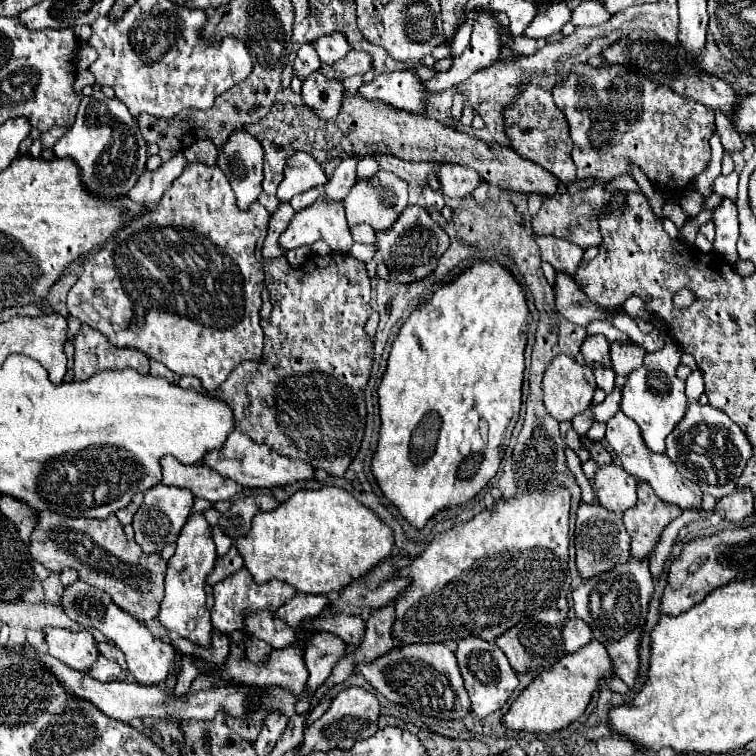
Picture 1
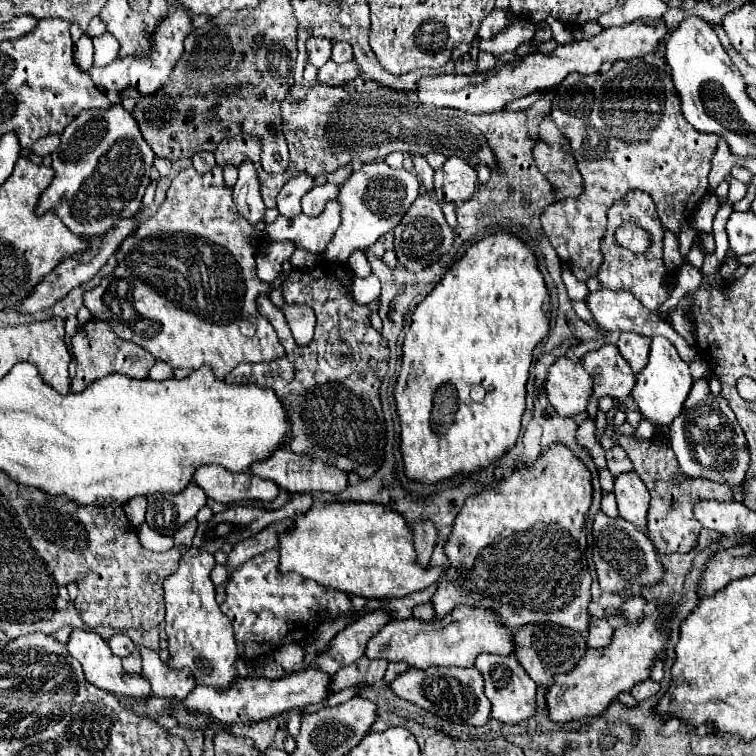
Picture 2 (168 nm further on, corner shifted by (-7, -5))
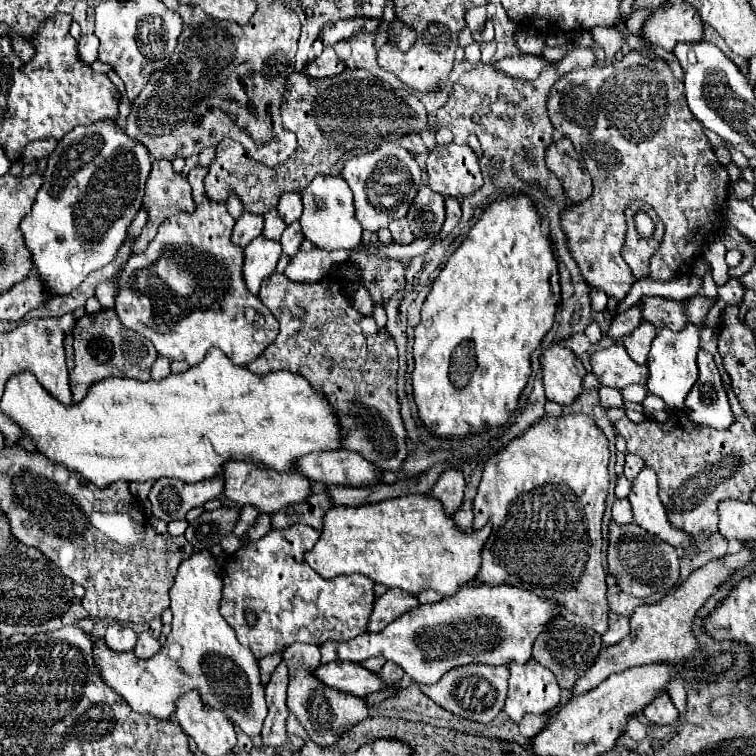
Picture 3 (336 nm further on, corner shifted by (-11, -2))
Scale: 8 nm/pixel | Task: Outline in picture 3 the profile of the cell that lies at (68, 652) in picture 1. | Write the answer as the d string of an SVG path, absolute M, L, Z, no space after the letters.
M207 549L195 551L189 559L185 559L179 565L175 583L171 587L171 611L173 611L171 627L173 629L171 629L165 645L161 647L161 651L157 655L153 655L151 659L141 661L135 657L135 653L111 651L103 643L103 639L95 639L95 661L99 663L99 671L105 679L105 683L113 691L117 691L137 713L145 713L145 715L151 715L157 719L169 719L175 713L177 699L181 695L185 695L187 691L195 689L195 691L199 691L203 705L223 711L225 717L231 719L231 723L235 723L243 733L247 733L249 737L255 737L255 735L261 735L261 727L267 717L265 685L261 683L257 657L251 653L249 647L243 647L237 641L233 627L229 627L219 613L221 589L223 589L223 581L219 577L219 569L217 569L213 555Z

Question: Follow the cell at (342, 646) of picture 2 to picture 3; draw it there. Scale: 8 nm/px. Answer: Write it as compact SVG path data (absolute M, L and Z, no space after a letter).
M389 589L385 595L381 595L375 601L375 609L371 613L367 631L381 631L383 627L387 627L387 623L393 623L397 617L401 617L403 613L407 613L419 605L421 603L419 603L417 595L399 591L399 589Z

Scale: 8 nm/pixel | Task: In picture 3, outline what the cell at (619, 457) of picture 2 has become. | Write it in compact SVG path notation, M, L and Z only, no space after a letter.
M627 453L625 455L625 477L629 479L629 481L633 481L637 475L639 475L639 471L645 467L645 461L639 457L639 455L633 455L633 453Z

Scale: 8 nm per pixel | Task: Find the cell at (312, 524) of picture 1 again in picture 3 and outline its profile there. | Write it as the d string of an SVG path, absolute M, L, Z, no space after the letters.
M405 495L361 507L333 507L333 511L327 513L327 523L323 525L319 541L313 551L305 555L305 561L325 579L361 573L371 577L375 583L399 587L415 595L425 589L433 589L441 595L453 595L459 587L475 583L481 567L481 551L489 535L491 523L481 529L463 531L457 527L453 515L445 513L439 499L433 499L431 495Z

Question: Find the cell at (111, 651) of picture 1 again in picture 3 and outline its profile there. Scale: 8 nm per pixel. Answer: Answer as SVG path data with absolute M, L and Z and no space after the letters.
M111 623L107 627L107 633L105 633L105 643L107 647L111 647L113 651L133 651L135 647L135 641L137 641L137 633L127 627L127 625L121 625L121 623Z

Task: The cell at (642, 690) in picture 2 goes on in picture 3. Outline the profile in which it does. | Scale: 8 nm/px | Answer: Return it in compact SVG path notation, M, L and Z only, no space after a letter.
M659 695L659 699L655 699L655 703L649 703L643 713L655 725L673 725L679 719L679 713L669 695Z

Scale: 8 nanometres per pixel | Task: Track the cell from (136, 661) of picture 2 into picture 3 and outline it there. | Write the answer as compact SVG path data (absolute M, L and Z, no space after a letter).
M139 633L139 639L137 639L137 645L133 651L139 659L147 659L147 657L153 657L159 649L161 649L161 645L155 637L151 637L149 633Z

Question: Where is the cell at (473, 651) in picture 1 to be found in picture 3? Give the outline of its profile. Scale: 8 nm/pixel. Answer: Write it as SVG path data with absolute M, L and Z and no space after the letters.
M529 659L525 665L509 663L509 695L505 703L505 713L513 723L521 723L523 715L543 715L559 705L561 687L555 681L555 675L539 665L535 659Z

